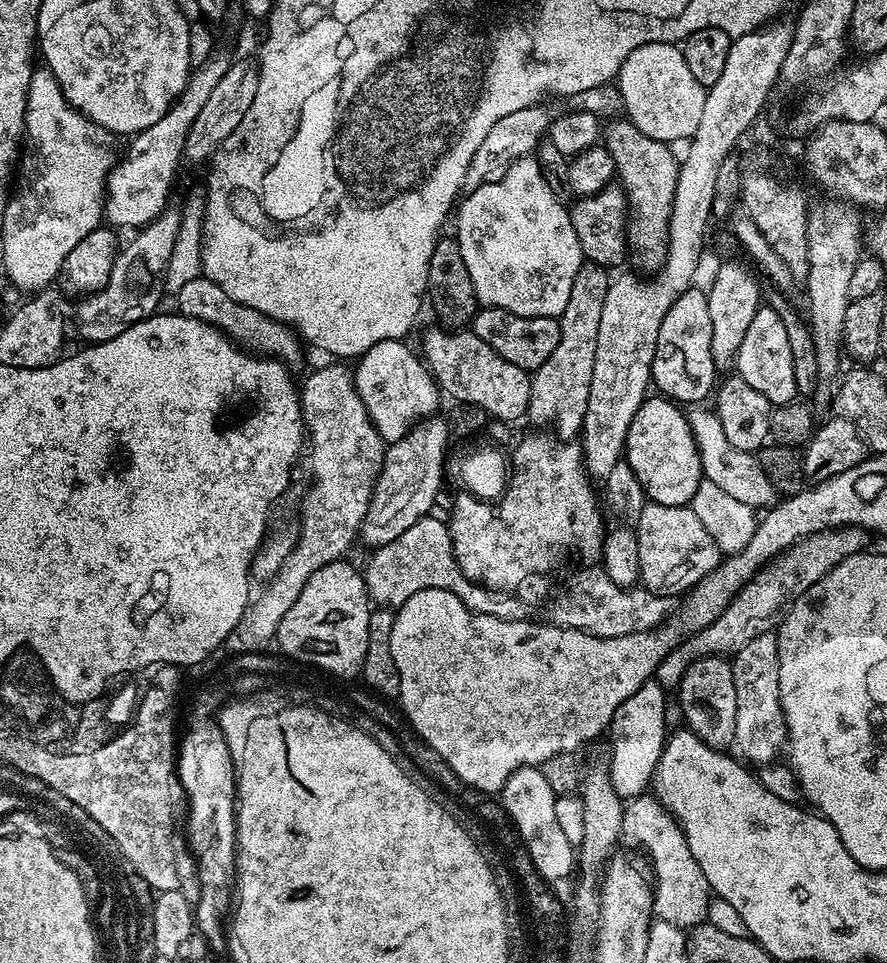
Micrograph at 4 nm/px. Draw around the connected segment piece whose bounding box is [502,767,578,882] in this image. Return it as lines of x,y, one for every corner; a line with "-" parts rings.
539,767
514,770
502,793
502,807
516,829
523,848
528,852
535,872
545,882
566,879
571,872
573,875
578,864
577,849
570,844
557,821
554,811
556,799
554,790
550,790

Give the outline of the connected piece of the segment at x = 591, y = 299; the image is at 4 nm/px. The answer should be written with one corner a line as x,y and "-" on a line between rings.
585,263
578,270
566,310
558,317
560,337
554,354
531,373
532,389
527,419
536,424
552,424
551,431
561,441
572,442
579,437
586,418
586,402
590,398
590,380
594,378
594,354
598,351
598,328
602,323
602,306
610,276
600,265

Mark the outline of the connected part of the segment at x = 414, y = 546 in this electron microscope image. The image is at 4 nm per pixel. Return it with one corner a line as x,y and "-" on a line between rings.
436,514
422,517
410,530
402,530
394,542
386,542
372,552
368,568
363,569
364,584
368,587
368,595
377,605
398,609
404,605
406,598
418,594
418,590
450,590
472,612
490,614
503,620
526,620
530,612
519,595
511,592
499,592
487,588
485,584
476,584
466,576
456,561
452,535
448,532
447,523
439,520

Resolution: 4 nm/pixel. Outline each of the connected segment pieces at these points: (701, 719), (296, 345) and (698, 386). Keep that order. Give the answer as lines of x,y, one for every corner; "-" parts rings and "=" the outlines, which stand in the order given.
711,656
694,662
682,676
678,689
680,708
684,711
687,731
702,738
711,748
728,750
735,745
734,717
738,714
738,697
734,691
731,659
=
203,274
194,278
193,281
187,282
182,290
178,290
174,295
174,302
176,302
175,311
179,315
198,318
207,324
215,324
229,340
249,353
282,360
289,366
295,366
304,356
303,350
300,349
302,340
296,329
289,324
278,322
274,318
254,310
246,302
241,302
230,294
226,294
226,290
222,290
222,286
218,286
=
693,286
666,310
662,330
658,330
658,346
654,350
652,384
659,395
666,396
680,406
696,406
713,395
718,384
714,354
710,346
714,326
710,322
710,302
703,287

